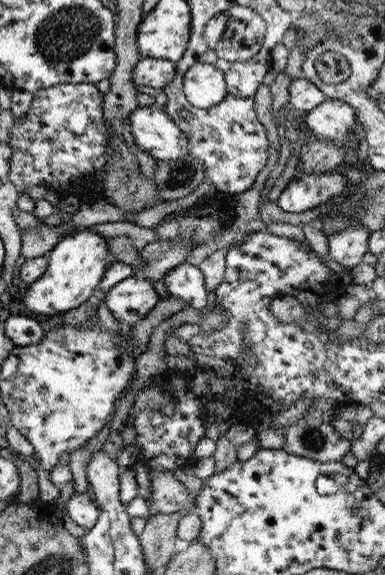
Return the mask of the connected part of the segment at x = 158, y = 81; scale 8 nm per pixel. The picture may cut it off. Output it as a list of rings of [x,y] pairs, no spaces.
[[[142,58],[134,68],[134,83],[162,90],[172,81],[176,64],[177,62],[168,59]]]

